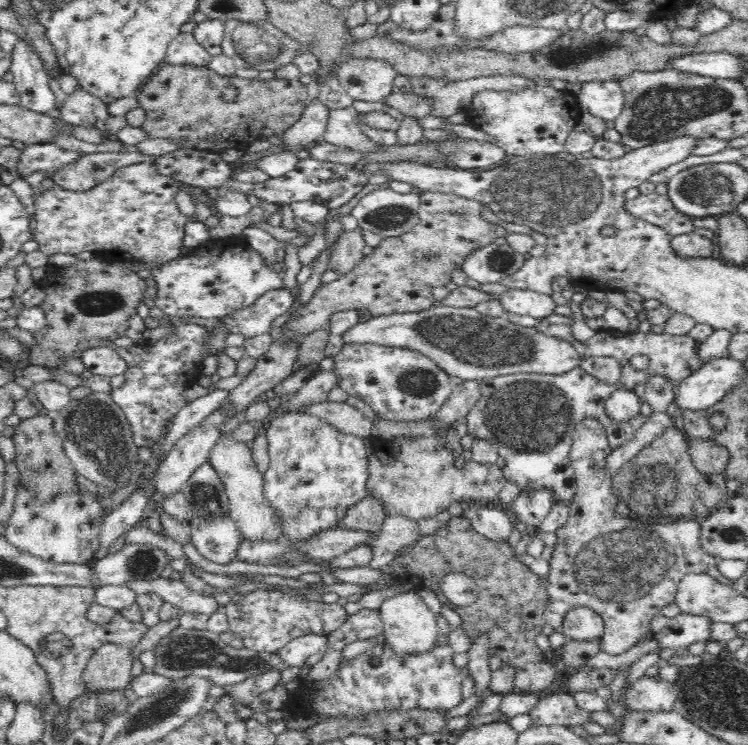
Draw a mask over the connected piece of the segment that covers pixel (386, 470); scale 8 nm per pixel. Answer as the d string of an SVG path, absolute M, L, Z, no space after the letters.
M463 380L462 384L453 388L452 394L448 400L442 404L442 408L436 412L434 419L440 421L438 429L440 432L434 432L430 436L392 436L384 440L371 438L370 445L372 448L368 450L368 480L366 484L366 496L382 502L387 517L402 515L416 522L422 518L434 518L448 510L453 502L479 502L489 505L498 505L500 491L503 489L504 483L507 481L502 468L498 463L481 464L481 462L465 461L464 465L456 465L454 461L456 452L449 450L446 444L445 432L454 426L462 417L467 417L468 413L476 406L481 395L481 381Z

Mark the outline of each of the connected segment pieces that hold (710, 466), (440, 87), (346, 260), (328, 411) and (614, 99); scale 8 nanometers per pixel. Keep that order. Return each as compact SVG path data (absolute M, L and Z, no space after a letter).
M708 439L687 440L694 466L704 475L723 474L730 460L730 451Z
M484 75L483 77L448 81L428 77L409 78L414 86L413 92L422 96L435 96L437 103L432 114L450 117L458 112L465 112L472 104L472 99L483 90L519 91L535 87L536 81L518 75Z
M342 230L331 253L329 268L338 270L340 276L350 272L365 257L362 254L365 246L361 230Z
M314 402L301 412L324 419L340 429L344 434L350 434L362 439L371 438L372 422L358 408L345 402Z
M590 81L583 83L576 96L582 110L588 111L602 120L615 120L625 105L625 94L621 84L616 81Z

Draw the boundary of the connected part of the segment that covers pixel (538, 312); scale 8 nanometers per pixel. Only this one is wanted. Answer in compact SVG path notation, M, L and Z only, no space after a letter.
M511 289L500 298L502 307L512 314L544 319L553 316L557 308L552 295L541 294L532 290Z

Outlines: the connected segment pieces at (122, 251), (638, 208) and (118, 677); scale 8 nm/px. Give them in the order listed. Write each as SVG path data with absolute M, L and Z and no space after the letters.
M140 162L126 166L98 184L90 192L69 192L60 186L54 190L42 190L40 198L35 202L36 224L33 240L39 245L39 250L48 256L52 254L80 254L92 252L108 263L140 261L164 264L178 258L183 247L183 239L188 216L180 212L176 197L181 192L182 184L172 177L162 175L156 163Z
M638 196L625 202L626 213L633 218L654 224L672 237L692 233L695 225L693 218L680 213L669 200L669 196Z
M106 644L94 652L83 673L83 682L86 684L87 691L101 695L102 692L123 692L131 684L133 650L118 644Z

